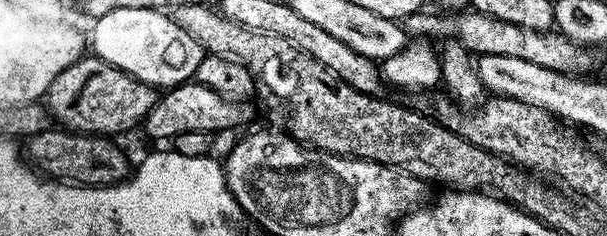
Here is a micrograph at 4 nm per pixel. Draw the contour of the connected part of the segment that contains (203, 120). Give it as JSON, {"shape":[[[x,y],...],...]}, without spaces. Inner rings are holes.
{"shape":[[[197,80],[182,83],[165,93],[158,101],[154,109],[146,115],[144,127],[154,138],[177,139],[180,134],[188,132],[223,132],[222,130],[234,130],[245,122],[254,118],[254,110],[249,101],[235,102],[233,98],[225,98],[220,92],[208,88]]]}

